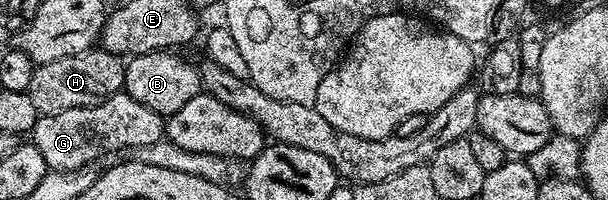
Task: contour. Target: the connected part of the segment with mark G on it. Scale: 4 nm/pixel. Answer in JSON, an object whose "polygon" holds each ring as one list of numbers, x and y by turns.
{"polygon":[[120,91,109,99,105,99,101,105,61,111,57,115,48,117,40,116,31,129,29,137,37,147,37,151,41,153,41,159,45,159,48,170,57,173,72,173,78,169,84,169,87,165,95,165,103,152,119,153,122,149,138,151,164,140,165,118,157,111,149,111,149,107,137,103,137,99,133,99,125,91]]}

